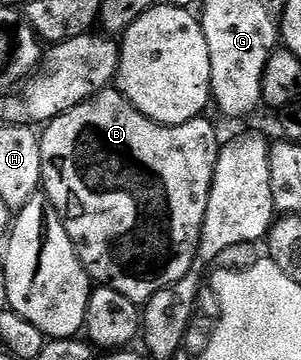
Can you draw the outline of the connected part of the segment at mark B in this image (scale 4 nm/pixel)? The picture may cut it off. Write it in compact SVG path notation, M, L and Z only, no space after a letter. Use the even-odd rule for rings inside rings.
M119 89L99 90L92 98L82 104L70 108L64 114L53 118L43 127L40 134L40 151L42 152L42 183L43 193L47 194L54 208L64 222L66 232L78 252L80 262L93 283L114 288L114 292L122 292L122 296L130 296L137 304L143 304L154 296L154 292L162 292L174 280L182 280L190 272L191 264L196 260L196 249L199 237L202 236L203 222L206 220L207 200L211 192L212 174L215 172L216 158L220 154L221 143L216 143L216 130L201 116L181 126L164 126L138 112L125 100Z

